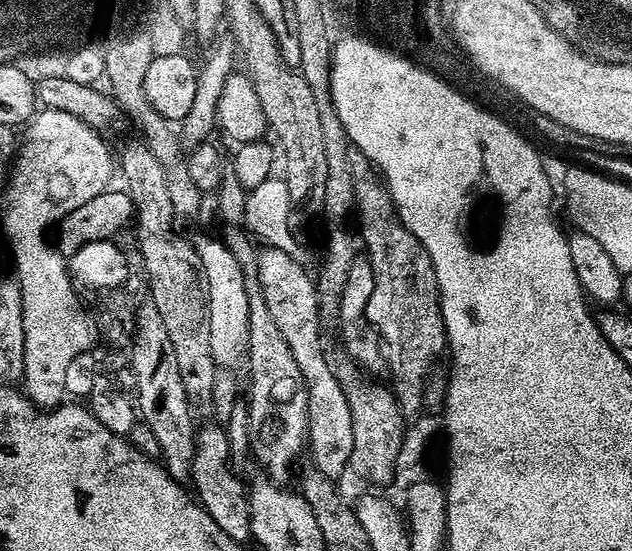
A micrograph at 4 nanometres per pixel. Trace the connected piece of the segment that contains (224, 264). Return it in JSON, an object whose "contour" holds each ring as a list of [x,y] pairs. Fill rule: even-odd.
{"contour":[[[218,239],[197,240],[198,256],[204,269],[206,278],[206,292],[208,293],[208,329],[212,333],[212,357],[215,364],[221,368],[236,368],[238,362],[243,362],[244,354],[247,352],[249,341],[249,295],[246,287],[246,275],[238,264],[238,259]]]}

